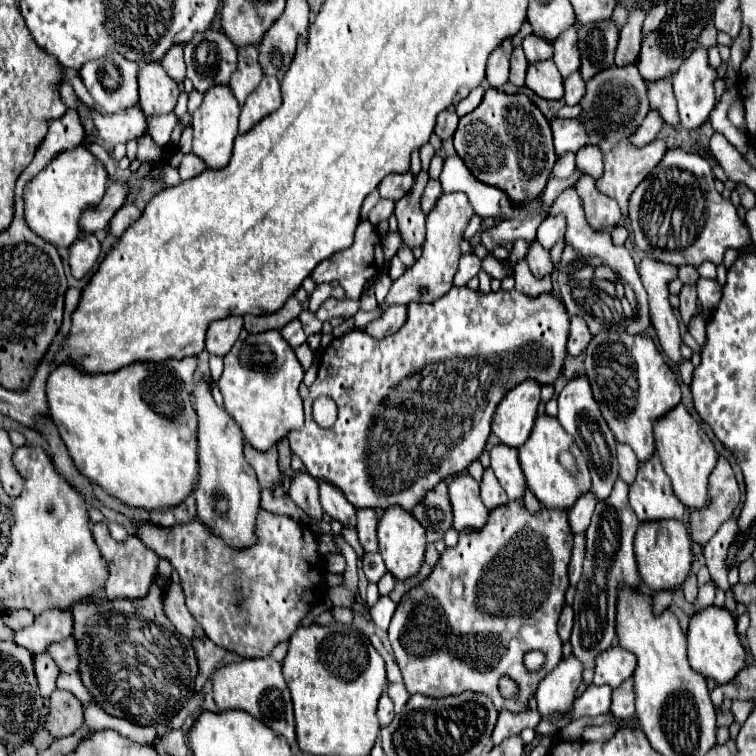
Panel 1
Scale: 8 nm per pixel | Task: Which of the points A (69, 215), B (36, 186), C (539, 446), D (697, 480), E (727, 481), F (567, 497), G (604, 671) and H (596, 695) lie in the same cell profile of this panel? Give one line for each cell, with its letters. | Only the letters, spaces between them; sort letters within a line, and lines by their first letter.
A B
C F
D
E
G
H

